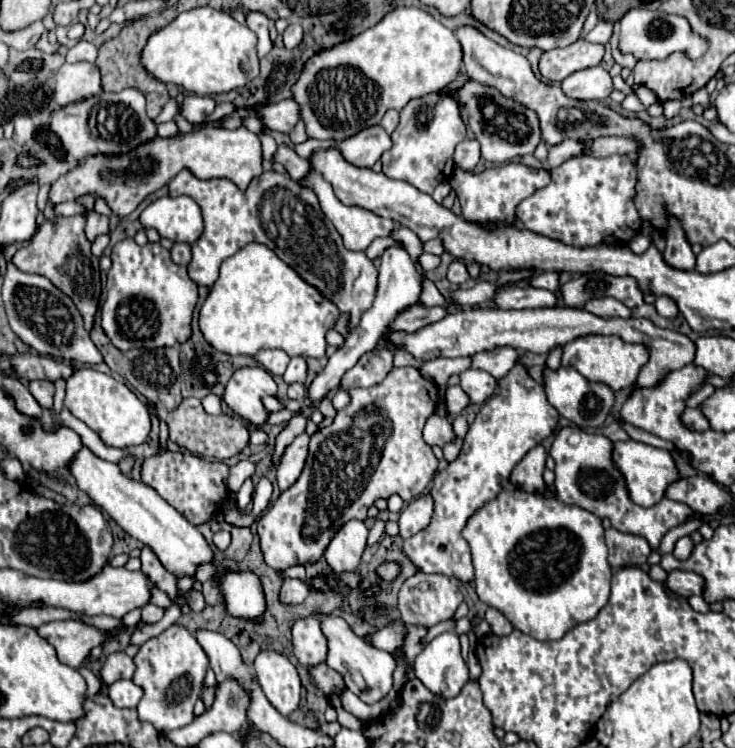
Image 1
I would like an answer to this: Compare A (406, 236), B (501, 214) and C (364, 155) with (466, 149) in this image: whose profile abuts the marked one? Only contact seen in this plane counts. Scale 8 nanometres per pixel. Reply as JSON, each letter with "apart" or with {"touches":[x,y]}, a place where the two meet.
{"A":"apart","B":{"touches":[464,170]},"C":"apart"}

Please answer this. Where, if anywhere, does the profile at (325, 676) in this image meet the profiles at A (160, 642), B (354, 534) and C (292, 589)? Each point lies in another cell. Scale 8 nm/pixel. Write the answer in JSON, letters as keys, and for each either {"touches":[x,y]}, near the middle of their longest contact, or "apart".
{"A":"apart","B":"apart","C":"apart"}

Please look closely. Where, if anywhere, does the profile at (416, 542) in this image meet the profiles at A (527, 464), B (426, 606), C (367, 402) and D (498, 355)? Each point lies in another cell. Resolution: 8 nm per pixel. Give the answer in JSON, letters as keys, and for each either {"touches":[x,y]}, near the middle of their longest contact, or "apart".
{"A":{"touches":[520,460]},"B":{"touches":[440,574]},"C":{"touches":[433,478]},"D":{"touches":[509,370]}}

